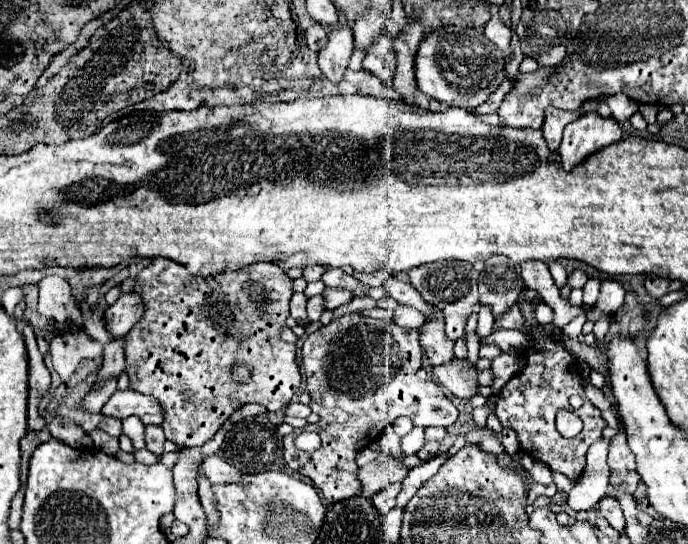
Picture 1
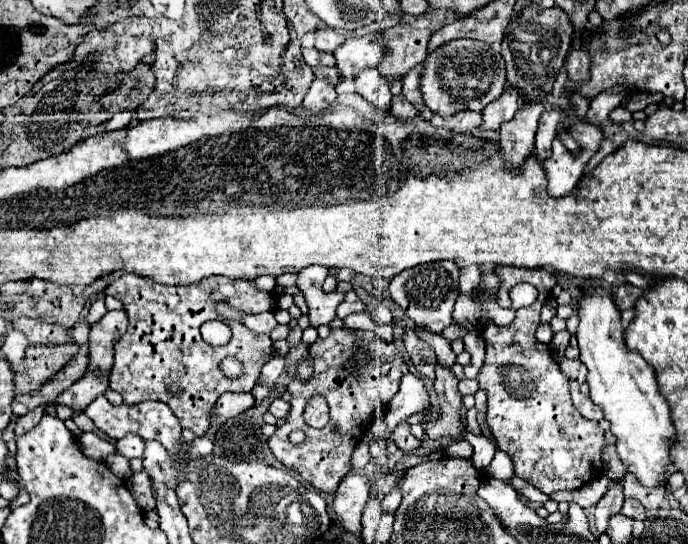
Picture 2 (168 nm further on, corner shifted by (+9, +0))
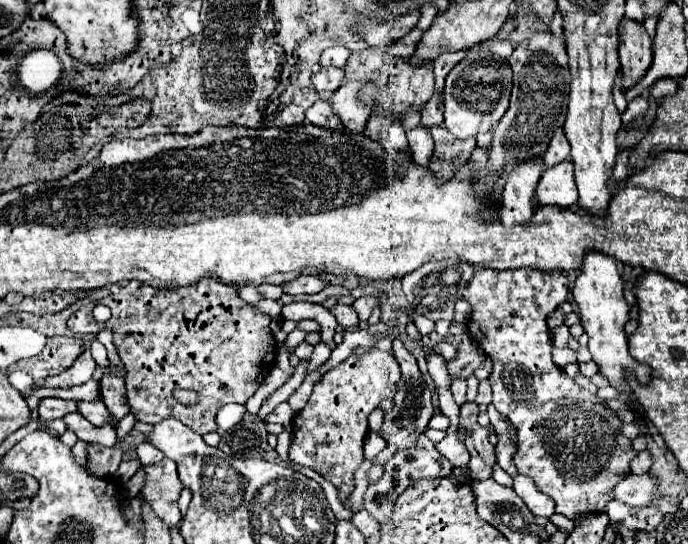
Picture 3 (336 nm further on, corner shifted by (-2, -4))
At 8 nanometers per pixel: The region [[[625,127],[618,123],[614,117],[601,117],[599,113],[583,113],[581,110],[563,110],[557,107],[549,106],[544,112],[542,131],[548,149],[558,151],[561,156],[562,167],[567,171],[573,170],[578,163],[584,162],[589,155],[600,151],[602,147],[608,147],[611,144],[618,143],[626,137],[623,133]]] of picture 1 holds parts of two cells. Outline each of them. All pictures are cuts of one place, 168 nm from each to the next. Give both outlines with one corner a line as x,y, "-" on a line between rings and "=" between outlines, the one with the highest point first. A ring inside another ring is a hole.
553,106
547,107
544,112
542,131
549,150
558,151
565,126
576,121
580,115
582,115
581,110
572,111
=
583,113
576,121
565,126
562,140
558,147
562,167
573,170
578,163
584,162
589,155
600,151
602,147
618,143
626,137
625,127
614,117
601,117
599,113

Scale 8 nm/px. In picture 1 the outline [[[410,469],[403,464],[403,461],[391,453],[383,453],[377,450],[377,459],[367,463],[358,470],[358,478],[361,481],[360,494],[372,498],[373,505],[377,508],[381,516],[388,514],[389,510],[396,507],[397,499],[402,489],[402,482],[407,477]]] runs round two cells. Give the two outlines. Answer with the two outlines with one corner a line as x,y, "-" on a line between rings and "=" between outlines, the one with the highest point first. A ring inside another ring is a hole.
377,450
377,459
358,470
362,485
360,494
372,498
373,494
391,483
403,482
409,471
399,457
=
395,482
377,491
376,494
373,494
373,505
381,513
382,517
386,516
393,507
396,507
401,489
402,482

